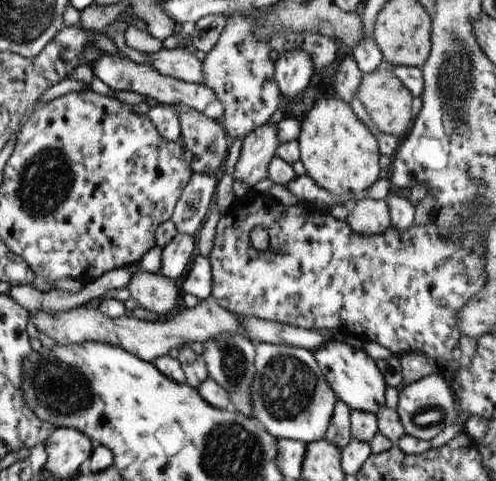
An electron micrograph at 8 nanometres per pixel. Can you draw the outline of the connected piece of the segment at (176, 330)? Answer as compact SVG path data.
M209 296L200 300L196 308L182 307L181 311L171 320L158 321L137 320L133 317L107 317L96 309L87 309L85 304L69 309L69 311L43 311L37 309L29 313L34 329L44 332L59 346L73 346L73 344L85 344L85 342L99 342L111 344L131 352L141 360L153 362L156 358L165 356L173 348L192 344L193 342L205 342L223 333L239 333L247 336L244 326L237 319L237 315L219 307L217 301Z

